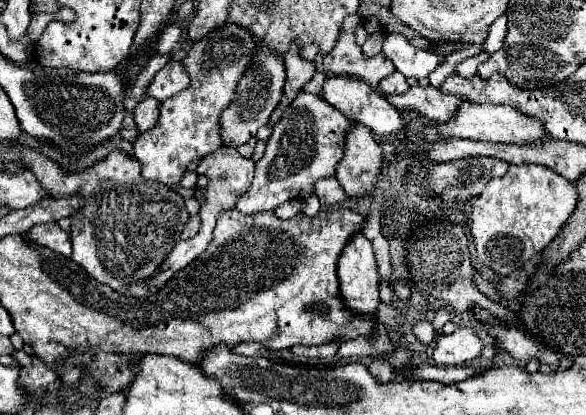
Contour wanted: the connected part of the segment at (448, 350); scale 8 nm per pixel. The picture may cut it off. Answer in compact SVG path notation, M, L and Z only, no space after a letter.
M456 328L452 334L438 338L432 358L436 364L460 366L476 358L480 352L482 352L480 338L468 328Z

